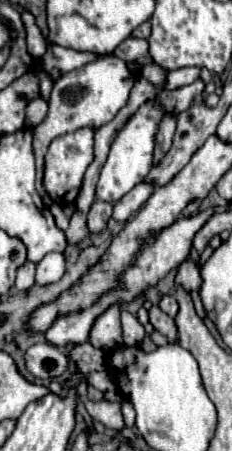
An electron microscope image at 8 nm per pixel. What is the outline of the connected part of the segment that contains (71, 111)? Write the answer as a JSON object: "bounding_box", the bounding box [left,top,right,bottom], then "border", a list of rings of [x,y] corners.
{"bounding_box":[34,55,134,205],"border":[[[102,55],[98,61],[84,65],[80,69],[74,69],[66,75],[62,75],[50,95],[50,109],[46,119],[34,129],[34,153],[36,153],[36,189],[44,201],[44,205],[50,205],[52,199],[44,191],[42,185],[42,171],[44,171],[44,153],[52,139],[56,139],[62,133],[70,133],[82,127],[98,129],[114,119],[114,115],[126,105],[130,89],[134,87],[134,73],[128,69],[128,65],[114,57],[114,55]]]}

